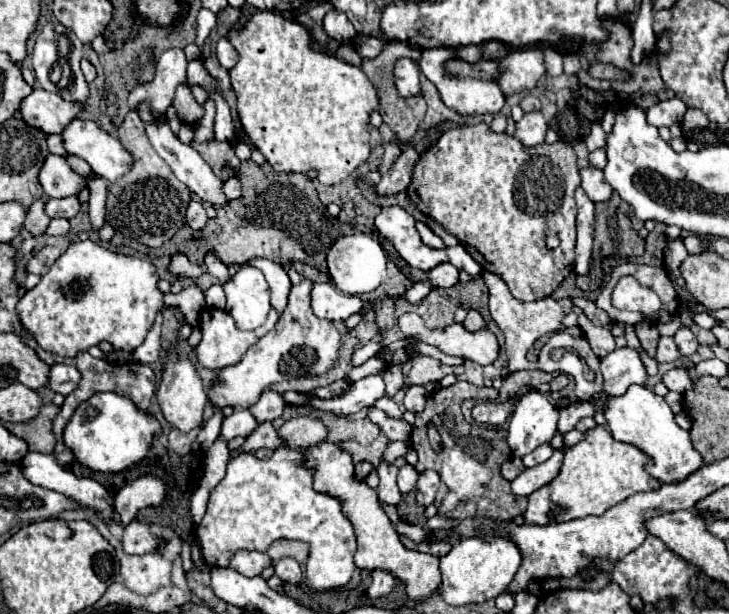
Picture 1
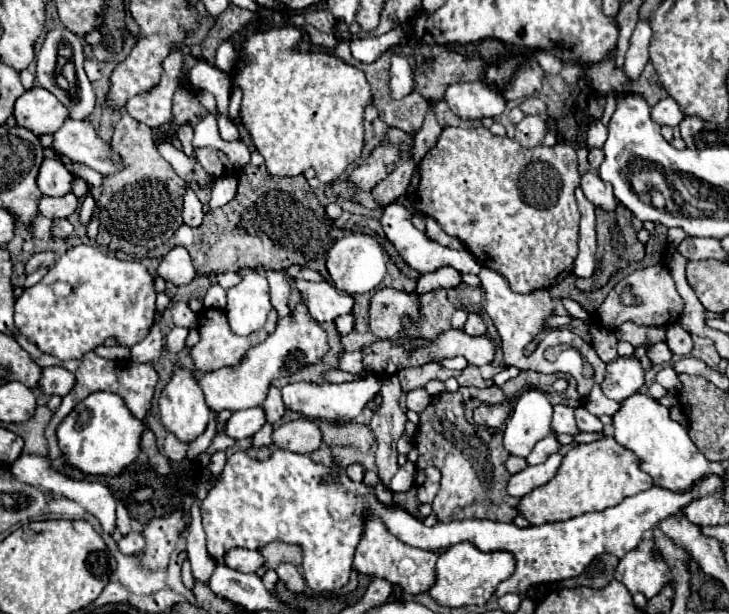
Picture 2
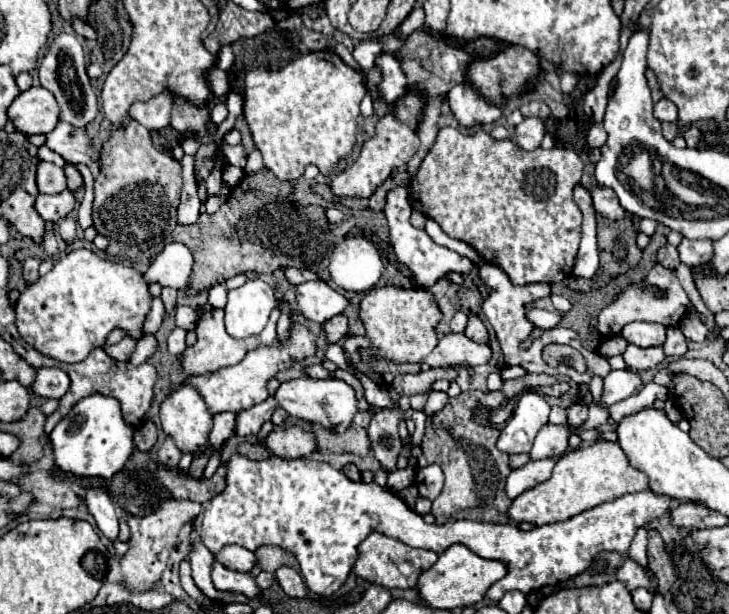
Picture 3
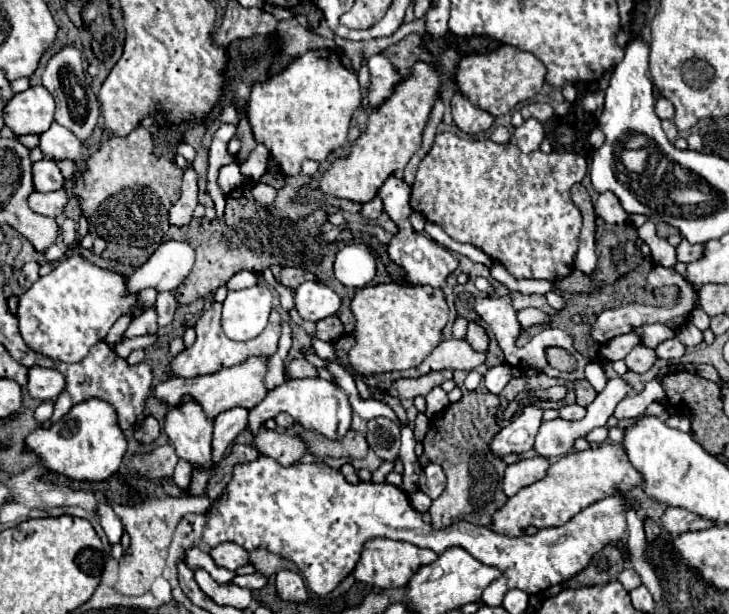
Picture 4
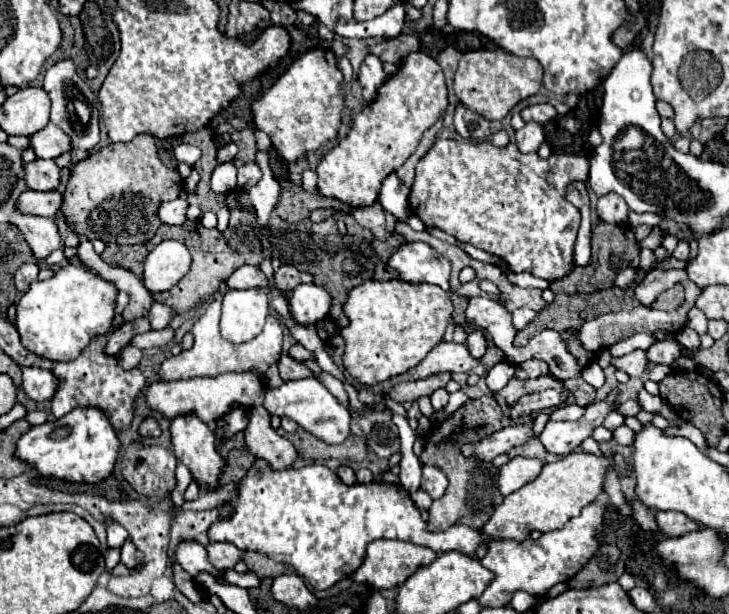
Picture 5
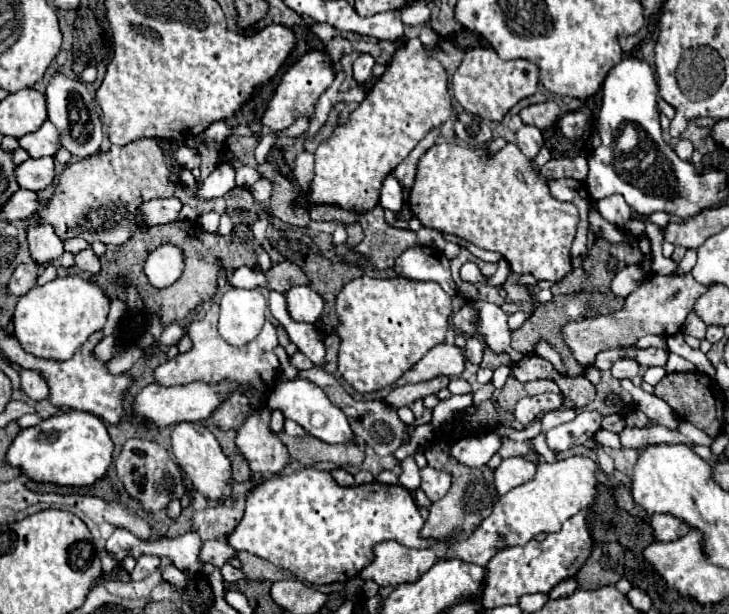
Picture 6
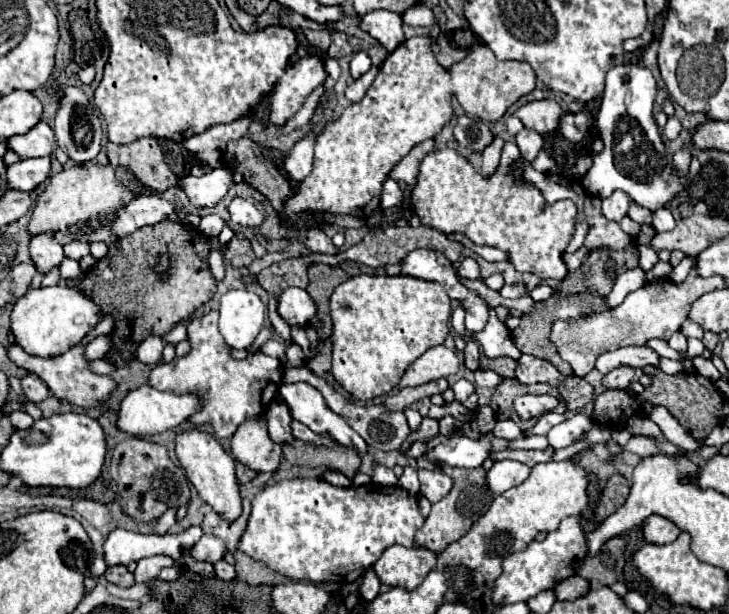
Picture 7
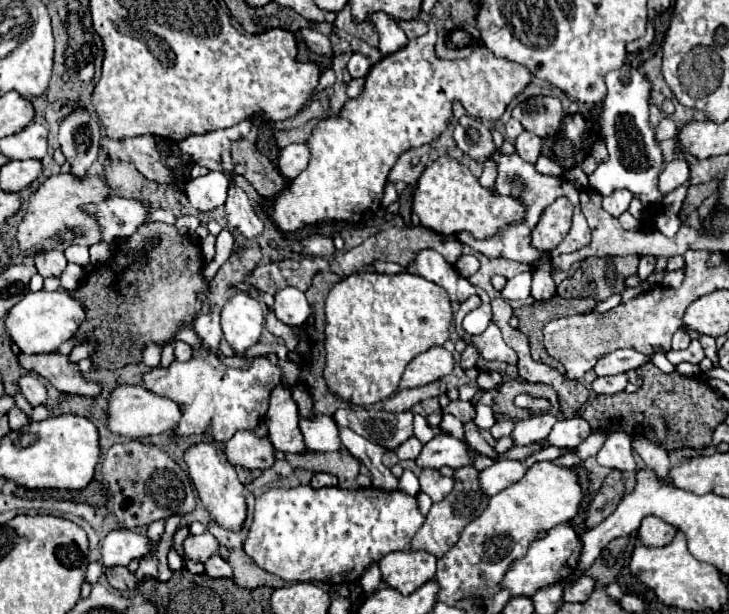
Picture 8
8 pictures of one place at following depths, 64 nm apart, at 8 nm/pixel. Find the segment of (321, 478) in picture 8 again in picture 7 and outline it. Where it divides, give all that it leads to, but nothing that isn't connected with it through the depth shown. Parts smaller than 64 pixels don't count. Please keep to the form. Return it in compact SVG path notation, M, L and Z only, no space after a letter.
M334 470L324 472L324 474L322 474L322 480L326 480L328 484L334 484L334 486L350 486L350 484L352 484L344 474L334 472Z

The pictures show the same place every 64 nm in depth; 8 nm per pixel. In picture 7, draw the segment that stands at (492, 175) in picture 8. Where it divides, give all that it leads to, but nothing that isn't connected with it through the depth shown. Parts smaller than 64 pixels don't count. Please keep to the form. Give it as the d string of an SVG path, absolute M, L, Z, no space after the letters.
M496 136L494 142L482 154L482 176L492 176L498 170L498 160L500 160L502 148L504 148L504 140L500 136Z

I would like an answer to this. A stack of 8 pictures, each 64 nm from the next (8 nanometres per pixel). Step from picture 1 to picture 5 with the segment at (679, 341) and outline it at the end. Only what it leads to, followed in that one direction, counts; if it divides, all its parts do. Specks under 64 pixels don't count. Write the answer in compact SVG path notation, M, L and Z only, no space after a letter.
M670 338L668 340L660 340L660 342L656 342L654 346L650 346L646 350L646 358L652 364L668 364L670 366L678 356L680 356L678 344L674 340L670 340Z

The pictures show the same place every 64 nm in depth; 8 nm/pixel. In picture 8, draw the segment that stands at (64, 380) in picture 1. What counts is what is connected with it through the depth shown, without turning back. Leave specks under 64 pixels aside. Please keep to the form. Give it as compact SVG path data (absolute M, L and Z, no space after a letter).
M22 376L18 380L22 396L30 402L30 406L40 406L46 402L46 388L36 376Z

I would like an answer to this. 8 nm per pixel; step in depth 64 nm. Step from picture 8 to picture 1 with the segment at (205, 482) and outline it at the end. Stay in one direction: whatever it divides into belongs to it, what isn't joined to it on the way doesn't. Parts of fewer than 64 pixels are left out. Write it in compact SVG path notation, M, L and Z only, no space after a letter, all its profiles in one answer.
M170 352L170 356L168 356L168 362L164 366L162 384L156 392L156 398L158 398L158 404L160 404L164 418L168 420L168 424L172 428L178 428L180 432L190 432L190 430L200 428L204 424L204 408L208 404L204 384L200 380L200 376L196 374L194 364L186 358L180 358L176 352Z

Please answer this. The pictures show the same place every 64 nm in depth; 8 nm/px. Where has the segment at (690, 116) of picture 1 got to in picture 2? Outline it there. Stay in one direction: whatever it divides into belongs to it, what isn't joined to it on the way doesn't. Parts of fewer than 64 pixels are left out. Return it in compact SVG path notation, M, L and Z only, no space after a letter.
M684 118L680 122L680 132L686 146L690 149L695 147L694 134L698 134L702 130L702 120L700 118Z

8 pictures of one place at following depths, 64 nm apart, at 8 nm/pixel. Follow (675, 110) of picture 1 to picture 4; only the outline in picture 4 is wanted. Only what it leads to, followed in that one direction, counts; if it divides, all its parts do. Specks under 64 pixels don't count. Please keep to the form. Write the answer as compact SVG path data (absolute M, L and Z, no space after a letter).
M658 98L658 102L656 102L656 114L660 118L674 118L674 106L672 106L672 102L666 100L666 98Z

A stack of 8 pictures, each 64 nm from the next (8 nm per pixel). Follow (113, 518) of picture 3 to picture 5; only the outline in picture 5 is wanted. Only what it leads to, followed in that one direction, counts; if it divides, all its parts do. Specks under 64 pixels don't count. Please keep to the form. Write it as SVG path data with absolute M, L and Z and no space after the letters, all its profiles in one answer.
M108 522L108 548L122 548L122 544L128 540L126 528L122 528L116 522Z

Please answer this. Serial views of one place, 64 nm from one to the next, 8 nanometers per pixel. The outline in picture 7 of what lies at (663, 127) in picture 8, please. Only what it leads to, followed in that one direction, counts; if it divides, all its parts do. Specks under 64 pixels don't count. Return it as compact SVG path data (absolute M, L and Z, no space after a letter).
M668 118L666 126L662 128L662 138L664 138L664 140L674 140L674 138L680 134L680 130L682 130L680 122L678 122L676 118Z

